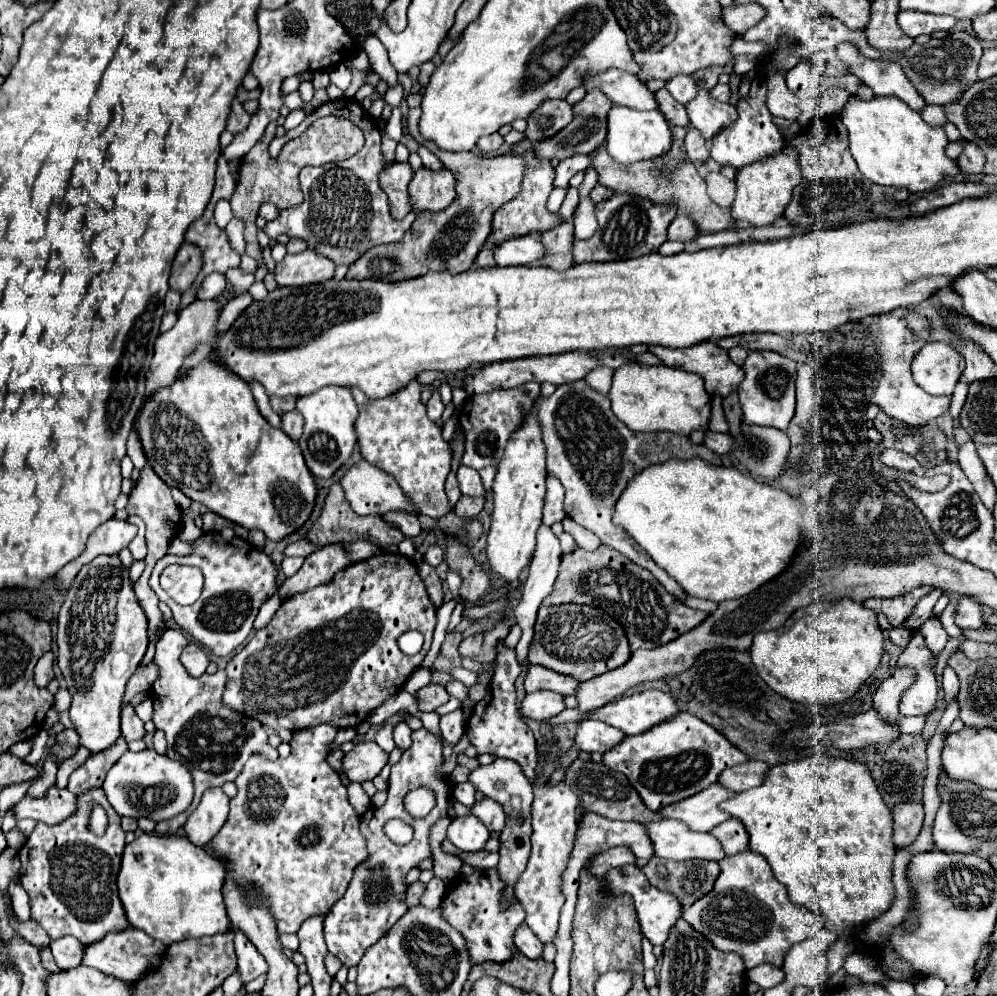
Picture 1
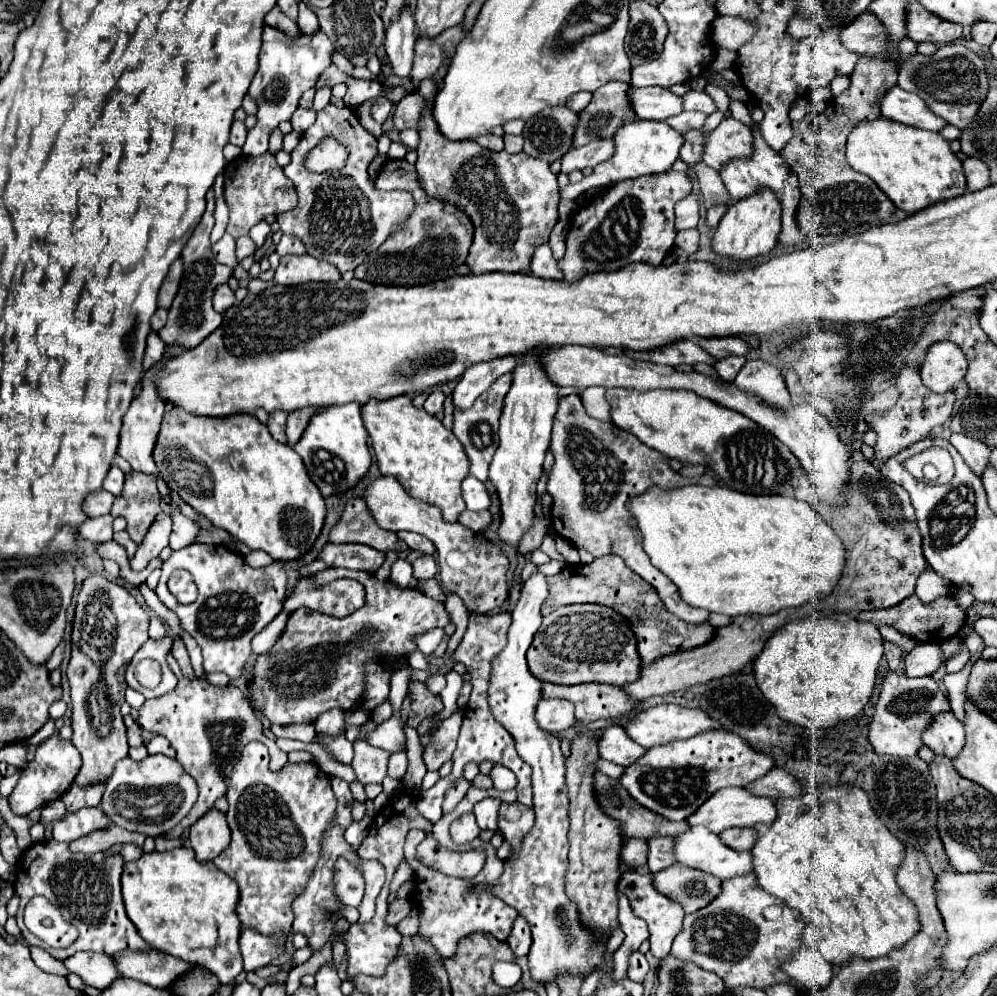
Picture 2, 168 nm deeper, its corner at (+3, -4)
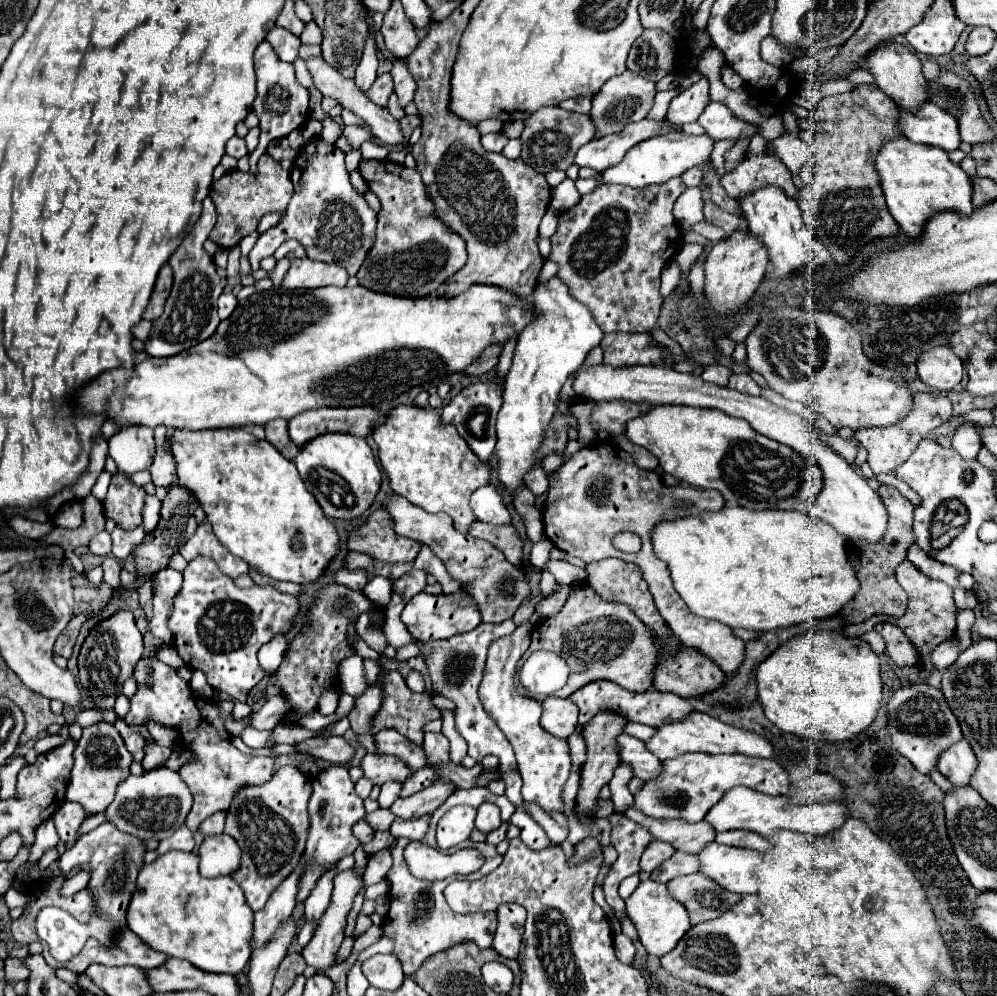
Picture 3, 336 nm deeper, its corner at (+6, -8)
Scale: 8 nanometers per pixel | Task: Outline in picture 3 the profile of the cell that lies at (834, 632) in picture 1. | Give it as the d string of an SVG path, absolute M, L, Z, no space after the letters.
M817 632L811 636L801 636L789 640L775 654L771 654L757 668L759 700L769 722L779 730L825 742L849 740L863 730L867 730L877 718L883 700L883 680L879 674L879 656L871 646L859 638L845 638L835 632Z

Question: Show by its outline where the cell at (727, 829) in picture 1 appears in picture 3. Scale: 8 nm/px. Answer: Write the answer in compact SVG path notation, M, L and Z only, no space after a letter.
M727 830L727 832L721 832L721 834L715 836L715 842L725 844L725 846L733 844L733 846L741 846L741 848L751 848L751 850L759 850L759 852L771 850L769 840L765 840L759 834L747 832L747 830Z

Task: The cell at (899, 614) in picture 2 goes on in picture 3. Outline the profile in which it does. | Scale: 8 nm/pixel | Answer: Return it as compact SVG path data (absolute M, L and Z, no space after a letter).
M905 560L905 562L897 568L897 580L899 580L899 584L903 586L903 590L905 590L907 596L909 596L907 612L905 612L901 618L891 618L891 616L875 614L875 616L871 616L871 618L865 620L865 622L849 624L849 626L845 628L845 634L847 634L847 636L861 636L861 634L873 630L877 622L891 622L891 624L899 626L899 628L909 636L909 640L913 642L913 646L915 646L917 652L919 652L919 670L921 670L923 674L929 674L929 672L933 670L933 666L931 666L931 662L929 662L931 652L935 650L937 644L945 642L945 640L949 638L949 632L953 632L955 626L957 626L957 622L955 622L955 610L957 610L957 606L953 606L953 604L955 604L955 600L953 600L953 588L947 586L945 582L937 582L937 580L927 578L927 576L925 576L921 570L917 570L909 560Z

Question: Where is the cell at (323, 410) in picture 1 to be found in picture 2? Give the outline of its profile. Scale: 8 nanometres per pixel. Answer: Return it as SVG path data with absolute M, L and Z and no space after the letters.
M350 402L342 406L316 408L294 450L302 456L308 476L318 486L322 496L330 496L352 488L368 472L372 460L366 440L368 434L360 416L360 404Z

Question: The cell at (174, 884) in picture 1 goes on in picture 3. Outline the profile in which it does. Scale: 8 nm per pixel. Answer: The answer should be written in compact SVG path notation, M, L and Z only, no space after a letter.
M167 852L141 868L127 920L129 928L153 950L179 960L189 960L195 968L203 968L205 972L239 974L247 966L253 952L253 910L245 902L243 890L231 876L221 876L219 880L203 878L199 874L199 856L193 852Z

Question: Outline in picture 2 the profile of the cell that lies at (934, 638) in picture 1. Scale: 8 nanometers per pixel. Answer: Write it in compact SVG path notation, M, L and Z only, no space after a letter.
M888 672L882 682L882 694L874 706L872 722L868 724L868 742L876 754L884 756L916 756L922 746L920 732L936 712L948 712L950 702L938 688L932 676L906 678L904 672Z

